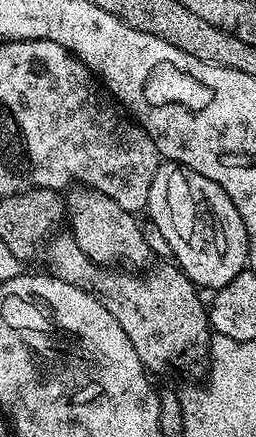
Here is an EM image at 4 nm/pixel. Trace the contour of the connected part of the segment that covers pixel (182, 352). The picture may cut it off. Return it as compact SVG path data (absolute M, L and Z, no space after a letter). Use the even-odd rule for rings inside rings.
M58 233L49 240L50 267L49 274L55 279L76 285L79 289L89 289L101 297L114 319L120 321L124 333L128 333L128 341L136 349L136 357L140 357L147 372L166 371L170 363L174 367L190 367L193 363L205 364L208 359L208 348L212 338L210 316L207 304L202 303L199 288L181 267L170 261L159 262L154 275L147 279L137 279L137 274L126 273L122 283L114 279L106 279L101 266L80 249L73 234Z

